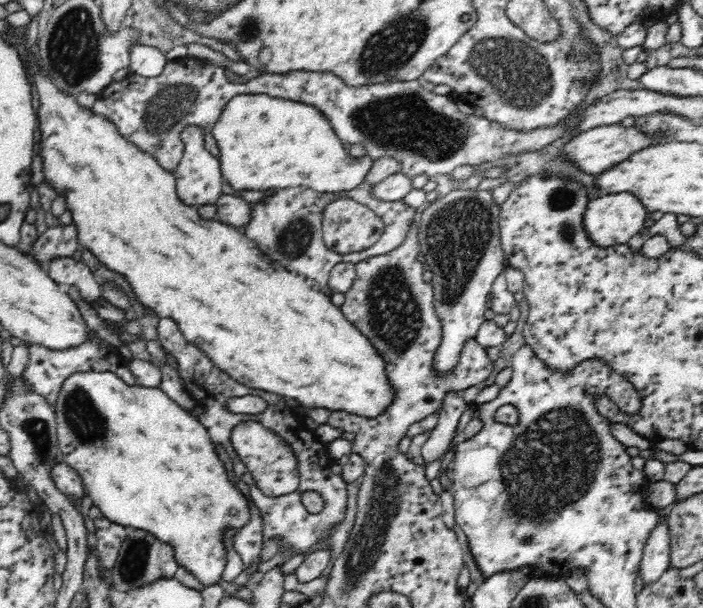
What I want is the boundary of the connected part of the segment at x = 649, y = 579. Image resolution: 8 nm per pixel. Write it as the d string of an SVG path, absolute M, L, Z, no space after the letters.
M659 520L658 525L645 542L638 574L643 586L650 586L669 568L669 532L667 522Z

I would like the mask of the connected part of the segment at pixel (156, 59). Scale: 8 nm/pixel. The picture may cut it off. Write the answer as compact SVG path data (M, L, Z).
M140 43L130 45L127 52L129 72L144 78L158 76L168 62L164 55L164 52L152 46Z

